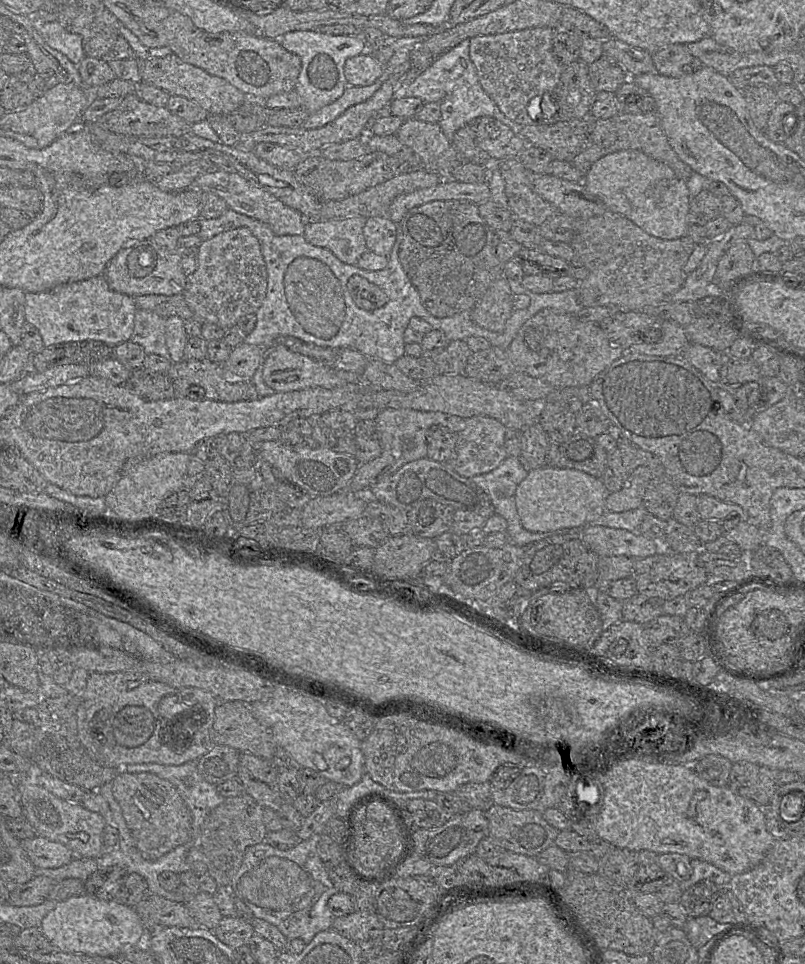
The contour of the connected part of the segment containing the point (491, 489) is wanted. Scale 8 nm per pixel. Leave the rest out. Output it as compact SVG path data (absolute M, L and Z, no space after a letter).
M507 457L495 470L471 478L477 486L479 486L489 495L491 502L494 506L495 514L502 516L507 521L507 532L510 536L510 543L522 547L532 542L539 541L554 535L581 535L583 527L562 528L548 532L530 532L522 526L516 508L515 493L518 485L528 476L528 474L529 472L523 467L519 458Z

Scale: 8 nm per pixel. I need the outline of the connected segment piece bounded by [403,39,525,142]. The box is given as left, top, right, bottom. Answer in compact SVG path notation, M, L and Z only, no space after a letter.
M465 39L439 56L407 88L403 95L416 97L426 103L437 103L441 111L438 122L441 130L452 142L454 134L477 117L494 117L519 135L523 126L507 118L493 99L484 91L478 79L477 70L470 59L470 39Z

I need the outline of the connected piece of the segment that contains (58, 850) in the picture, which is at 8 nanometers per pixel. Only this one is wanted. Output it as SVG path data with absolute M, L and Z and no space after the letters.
M38 835L20 840L20 844L37 868L59 868L75 858L75 855L63 844Z

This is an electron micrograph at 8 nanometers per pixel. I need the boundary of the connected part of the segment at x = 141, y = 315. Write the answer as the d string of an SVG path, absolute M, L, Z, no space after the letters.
M137 310L131 341L139 344L146 355L169 358L165 340L166 320L155 312Z

